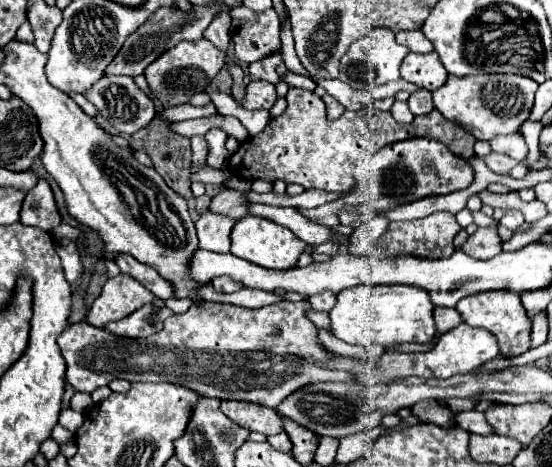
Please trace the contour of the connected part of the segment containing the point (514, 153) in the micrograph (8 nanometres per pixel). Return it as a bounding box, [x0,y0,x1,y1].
[490,132,528,162]

